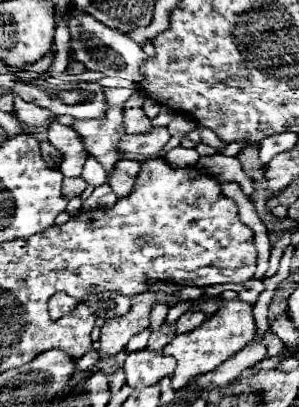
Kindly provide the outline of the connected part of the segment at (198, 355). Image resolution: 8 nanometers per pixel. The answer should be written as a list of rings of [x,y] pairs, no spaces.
[[[242,299],[224,301],[220,305],[220,309],[212,317],[208,317],[200,327],[188,331],[188,333],[176,335],[168,345],[164,345],[162,351],[166,355],[172,355],[178,363],[176,371],[172,375],[172,387],[180,389],[180,387],[188,385],[196,375],[214,371],[228,357],[232,357],[242,347],[246,347],[250,343],[250,339],[254,337],[254,333],[256,333],[256,327],[254,327],[252,307]]]

